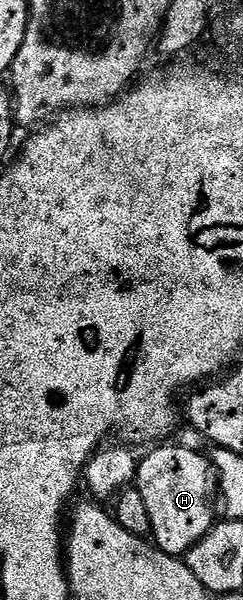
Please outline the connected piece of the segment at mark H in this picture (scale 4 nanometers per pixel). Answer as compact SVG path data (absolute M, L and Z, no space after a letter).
M171 445L152 446L155 448L139 459L133 486L145 500L151 522L150 538L155 546L166 555L183 557L217 522L219 479L206 454L191 447L167 446Z

